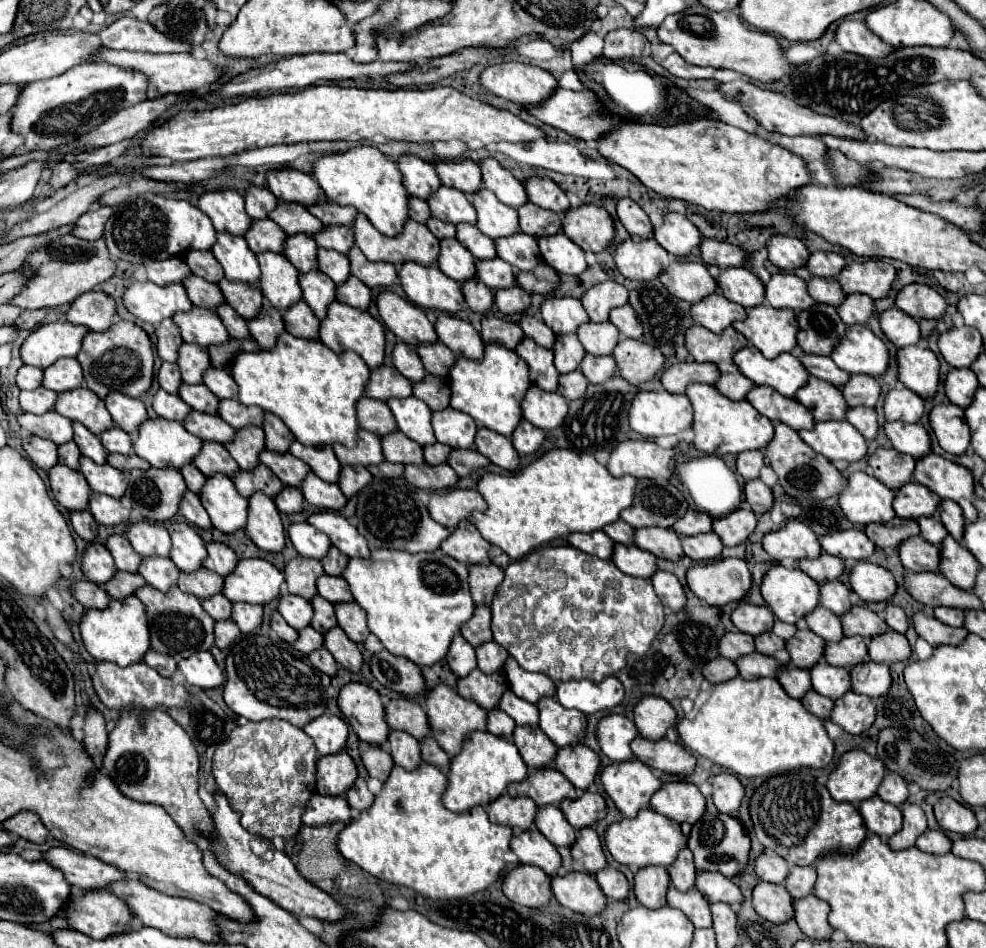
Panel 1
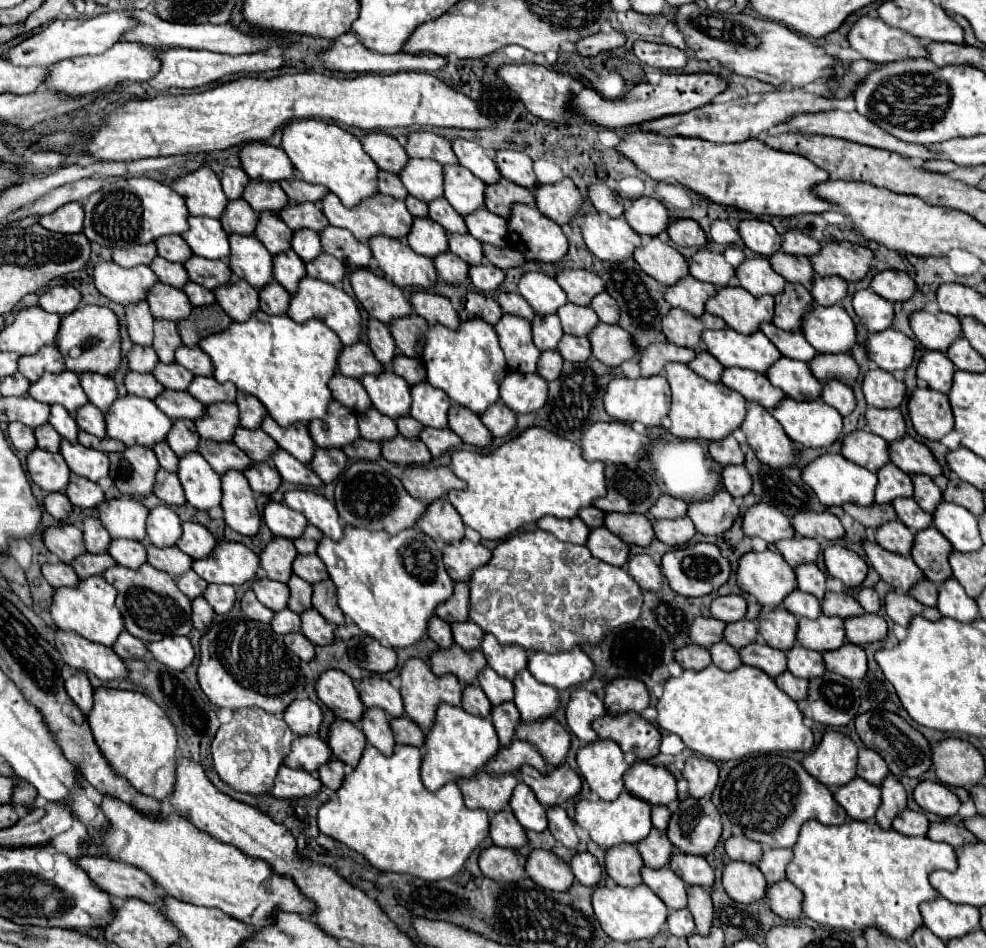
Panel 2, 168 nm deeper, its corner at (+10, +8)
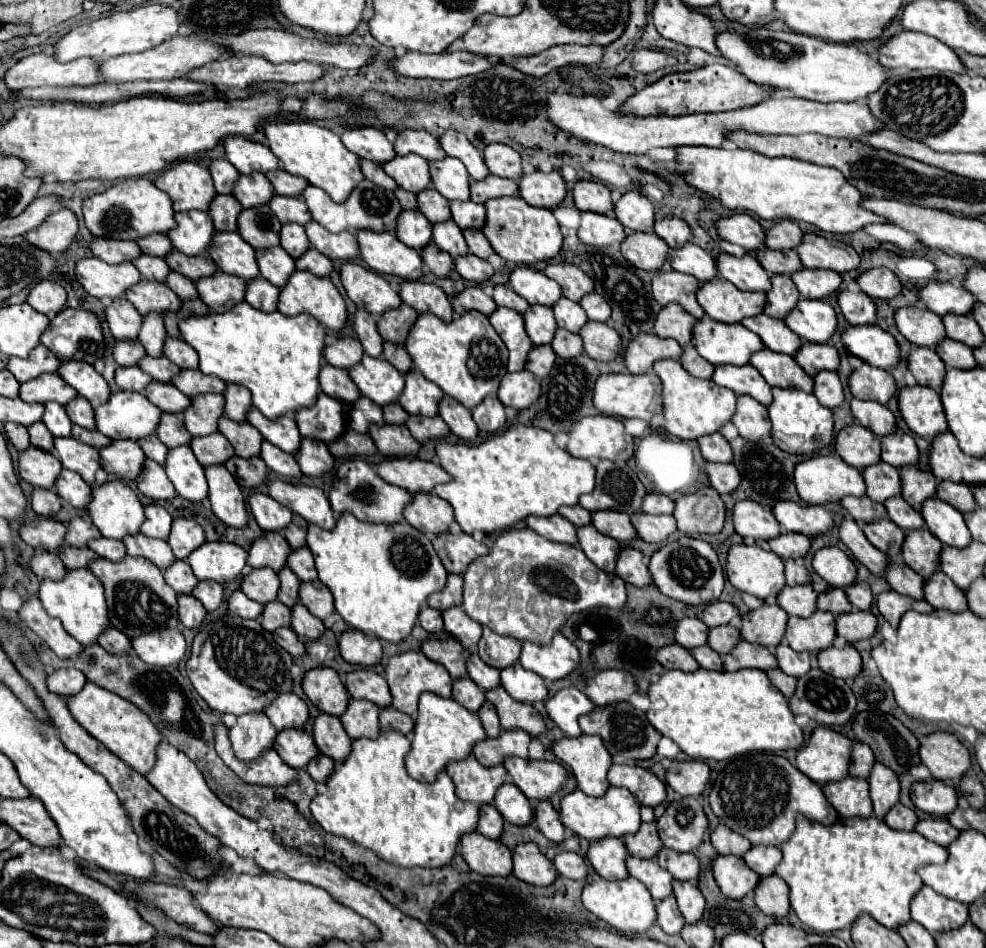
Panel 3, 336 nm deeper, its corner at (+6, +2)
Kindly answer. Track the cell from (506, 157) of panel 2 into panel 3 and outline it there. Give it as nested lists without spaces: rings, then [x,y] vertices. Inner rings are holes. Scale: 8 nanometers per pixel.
[[[491,143],[485,147],[483,157],[485,157],[485,163],[493,175],[507,177],[513,181],[521,179],[521,175],[523,175],[521,155],[515,149],[511,149],[509,145]]]

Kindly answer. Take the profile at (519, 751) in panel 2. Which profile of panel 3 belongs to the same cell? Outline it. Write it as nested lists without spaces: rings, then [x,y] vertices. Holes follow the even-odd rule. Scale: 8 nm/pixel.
[[[503,731],[497,739],[485,739],[473,747],[473,755],[485,765],[495,767],[503,765],[505,757],[521,757],[529,759],[527,747],[531,743],[531,735],[525,731]]]

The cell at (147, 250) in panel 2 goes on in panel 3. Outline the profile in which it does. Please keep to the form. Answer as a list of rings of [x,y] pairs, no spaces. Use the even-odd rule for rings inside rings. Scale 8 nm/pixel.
[[[93,239],[91,241],[93,255],[103,259],[109,265],[127,263],[141,257],[141,249],[135,241],[113,241],[113,239]]]

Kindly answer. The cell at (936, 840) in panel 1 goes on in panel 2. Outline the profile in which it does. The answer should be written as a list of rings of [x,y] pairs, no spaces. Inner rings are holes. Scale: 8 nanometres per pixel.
[[[905,809],[893,819],[893,829],[903,833],[903,835],[927,835],[929,821],[921,811],[911,811]]]

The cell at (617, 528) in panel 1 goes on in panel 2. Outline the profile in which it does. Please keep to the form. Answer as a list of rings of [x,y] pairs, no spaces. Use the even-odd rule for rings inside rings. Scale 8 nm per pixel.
[[[587,507],[587,509],[579,509],[579,519],[587,525],[587,527],[603,527],[603,511],[597,507]]]

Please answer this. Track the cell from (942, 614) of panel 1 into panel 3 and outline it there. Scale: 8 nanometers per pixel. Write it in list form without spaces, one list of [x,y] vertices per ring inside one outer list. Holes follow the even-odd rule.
[[[889,561],[889,569],[885,573],[885,579],[893,587],[893,591],[907,595],[911,599],[917,599],[917,601],[925,599],[925,593],[923,593],[925,579],[921,575],[917,575],[913,569],[909,569],[907,565],[899,565],[899,563]]]

